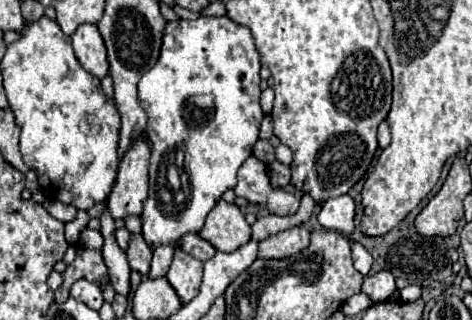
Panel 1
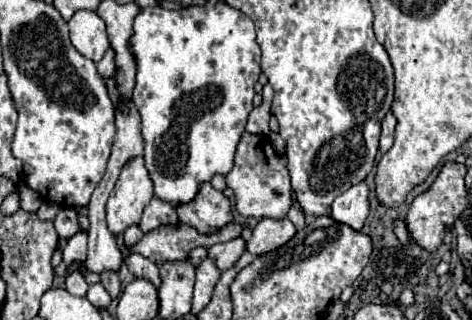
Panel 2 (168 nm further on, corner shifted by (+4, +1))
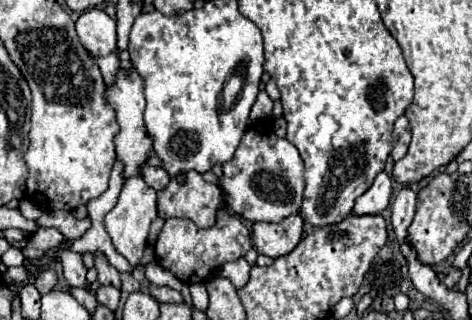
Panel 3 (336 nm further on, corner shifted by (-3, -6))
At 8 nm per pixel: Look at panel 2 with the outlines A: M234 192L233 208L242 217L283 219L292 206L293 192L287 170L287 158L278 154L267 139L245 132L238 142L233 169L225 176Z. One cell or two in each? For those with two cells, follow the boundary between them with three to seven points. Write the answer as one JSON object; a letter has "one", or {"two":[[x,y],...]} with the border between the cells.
{"A":"one"}

